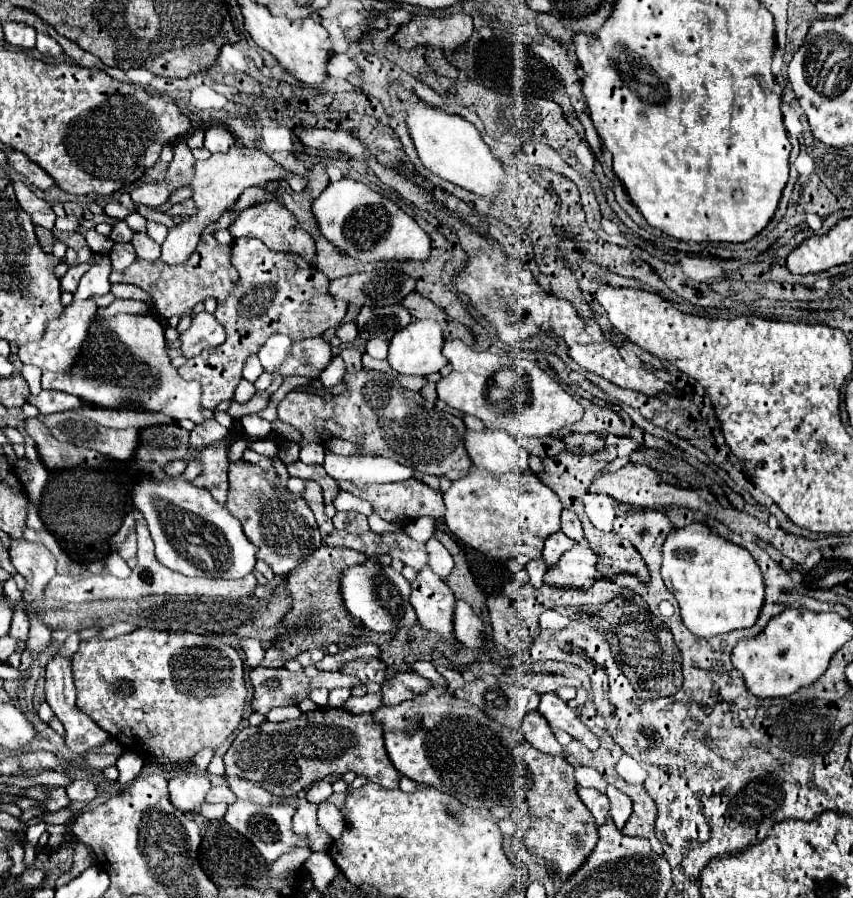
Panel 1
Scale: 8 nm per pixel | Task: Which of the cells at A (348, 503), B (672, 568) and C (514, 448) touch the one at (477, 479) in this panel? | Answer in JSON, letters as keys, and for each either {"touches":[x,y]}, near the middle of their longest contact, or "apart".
{"A":"apart","B":"apart","C":{"touches":[498,475]}}

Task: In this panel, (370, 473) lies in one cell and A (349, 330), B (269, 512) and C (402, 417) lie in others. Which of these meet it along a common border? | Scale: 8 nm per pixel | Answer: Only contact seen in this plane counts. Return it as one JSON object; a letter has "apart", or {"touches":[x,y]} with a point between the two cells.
{"A":"apart","B":"apart","C":{"touches":[388,457]}}

